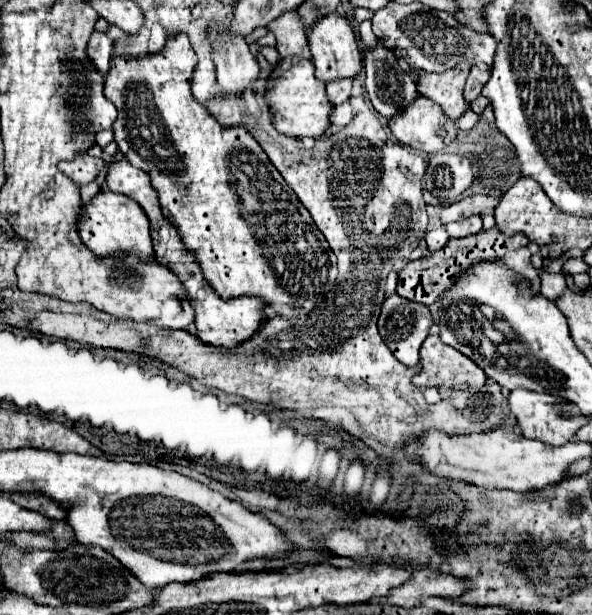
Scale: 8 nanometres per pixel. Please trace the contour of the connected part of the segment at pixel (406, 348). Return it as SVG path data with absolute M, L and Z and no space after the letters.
M397 293L389 295L381 307L381 315L379 315L379 333L385 341L385 345L393 351L393 355L405 363L407 367L413 367L419 363L419 347L425 341L425 337L429 335L429 329L433 325L433 317L429 313L429 309L425 305L417 305L409 299L399 297Z

